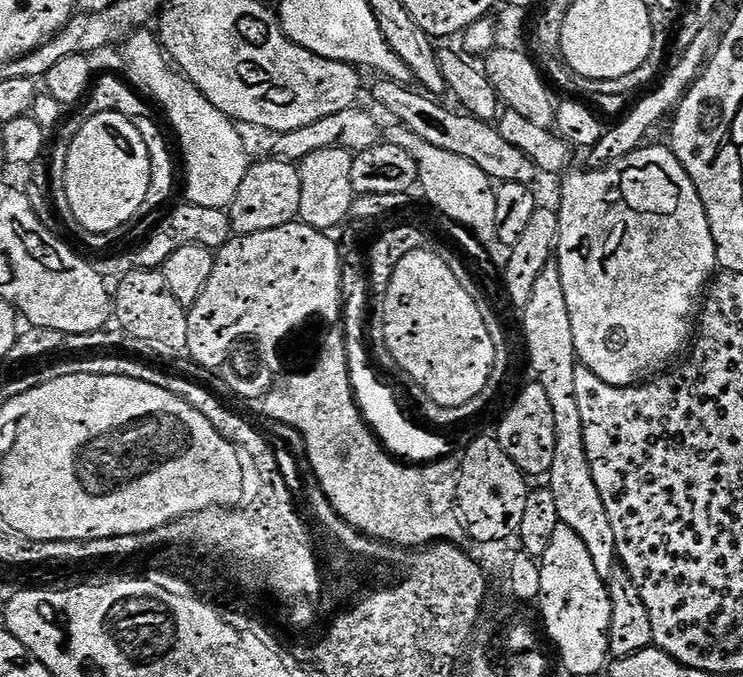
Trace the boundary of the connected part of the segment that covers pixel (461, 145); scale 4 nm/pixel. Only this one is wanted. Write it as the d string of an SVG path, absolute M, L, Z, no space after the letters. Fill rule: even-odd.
M385 78L377 80L377 84L372 88L373 98L392 115L391 119L395 123L409 128L432 146L438 146L440 150L450 150L452 154L474 162L474 166L482 169L493 182L531 185L532 179L538 176L536 163L522 150L518 150L518 146L506 142L499 127L493 126L489 121L480 120L460 110L451 112L436 101L439 99L407 84Z

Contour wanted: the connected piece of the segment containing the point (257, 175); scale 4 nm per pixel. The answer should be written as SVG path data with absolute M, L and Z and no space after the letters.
M269 158L249 167L230 205L233 233L249 236L293 223L300 215L300 170L285 159Z

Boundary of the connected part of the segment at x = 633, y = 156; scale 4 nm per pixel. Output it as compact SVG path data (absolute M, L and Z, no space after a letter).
M660 144L654 145L653 148L646 147L640 146L628 156L624 156L607 167L583 170L584 172L570 173L571 171L569 171L563 177L565 180L564 185L560 188L560 204L558 203L560 233L556 239L554 259L561 270L566 306L569 307L570 323L573 326L573 346L576 348L576 358L583 367L598 374L598 378L602 378L602 382L619 388L639 385L645 378L659 373L663 369L660 368L663 364L670 363L683 350L684 343L686 343L686 348L694 332L694 317L698 312L698 301L718 268L714 234L710 234L710 222L706 218L706 210L702 206L702 198L698 194L694 182L686 174L682 162L678 162L678 158L672 153L671 147L664 145L663 148Z

